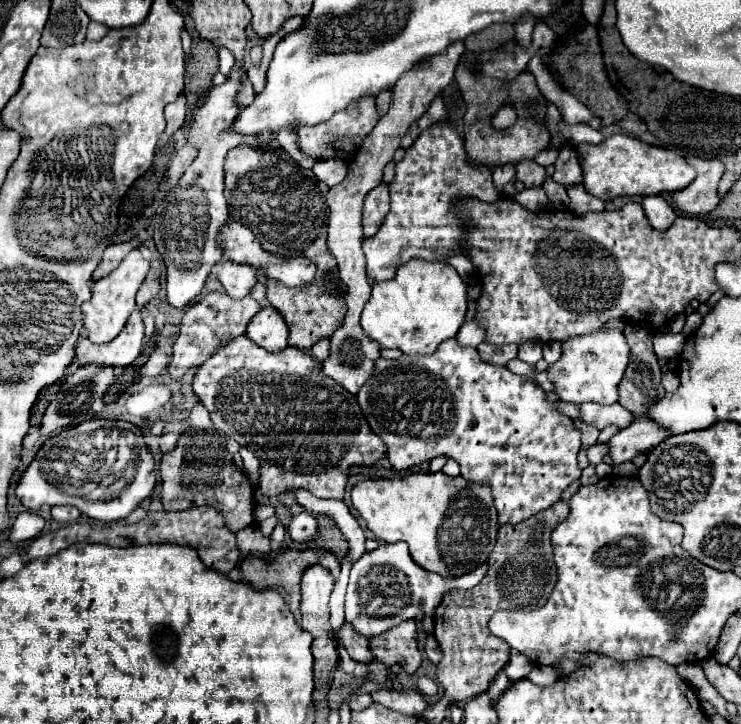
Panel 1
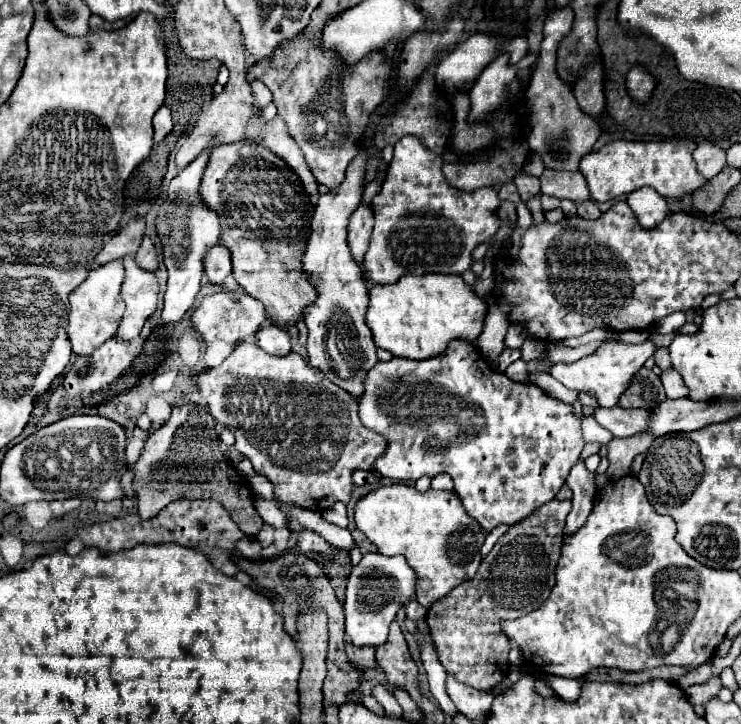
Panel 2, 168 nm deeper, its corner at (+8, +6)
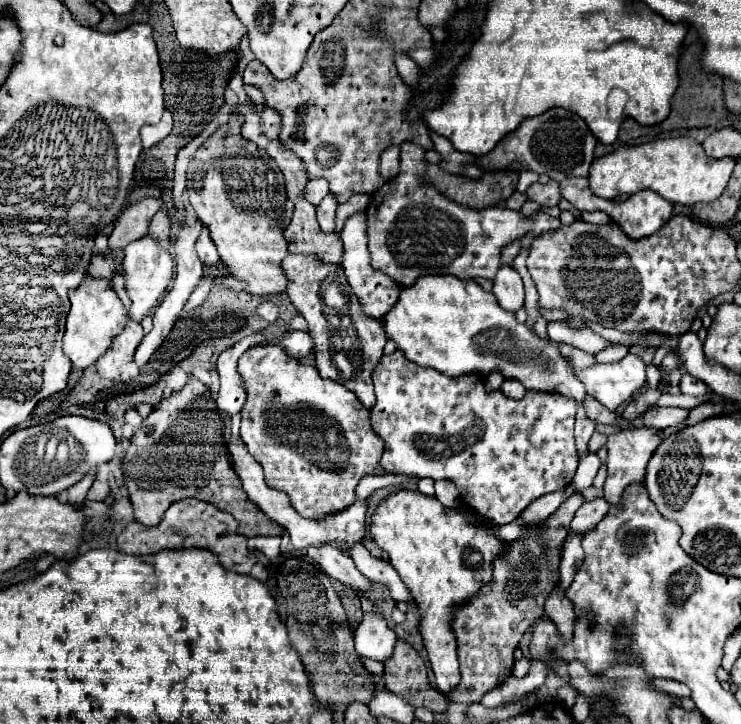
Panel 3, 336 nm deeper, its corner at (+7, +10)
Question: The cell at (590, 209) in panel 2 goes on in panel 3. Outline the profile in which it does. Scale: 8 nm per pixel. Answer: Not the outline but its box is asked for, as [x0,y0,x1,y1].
[582,212,612,224]

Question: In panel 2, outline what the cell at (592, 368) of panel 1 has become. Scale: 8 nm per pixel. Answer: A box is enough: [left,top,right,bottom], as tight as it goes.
[549,340,655,408]

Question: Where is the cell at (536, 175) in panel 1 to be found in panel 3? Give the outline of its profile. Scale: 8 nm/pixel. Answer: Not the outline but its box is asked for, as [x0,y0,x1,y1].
[526,180,562,206]

